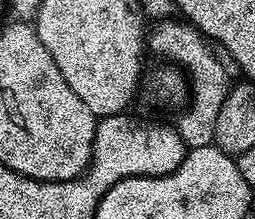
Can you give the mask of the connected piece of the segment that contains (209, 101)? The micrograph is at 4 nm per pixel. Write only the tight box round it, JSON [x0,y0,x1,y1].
[147,17,231,149]

